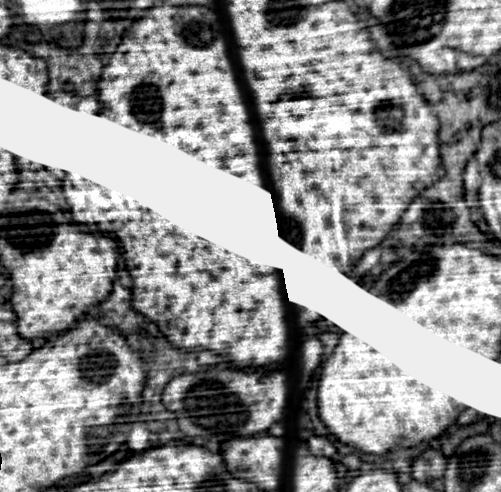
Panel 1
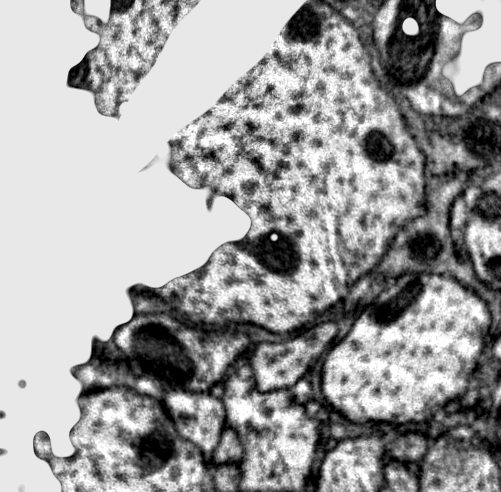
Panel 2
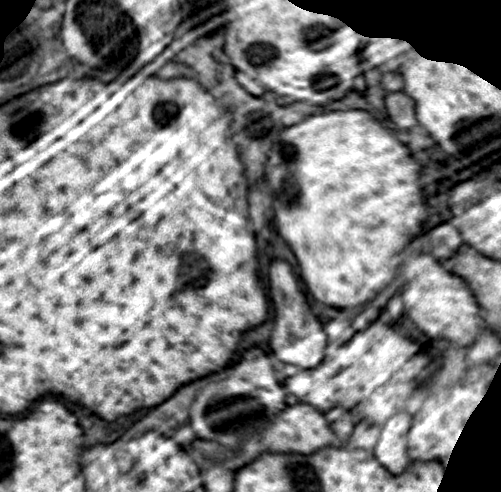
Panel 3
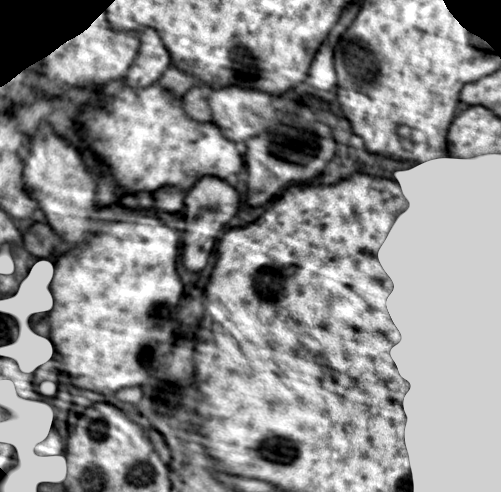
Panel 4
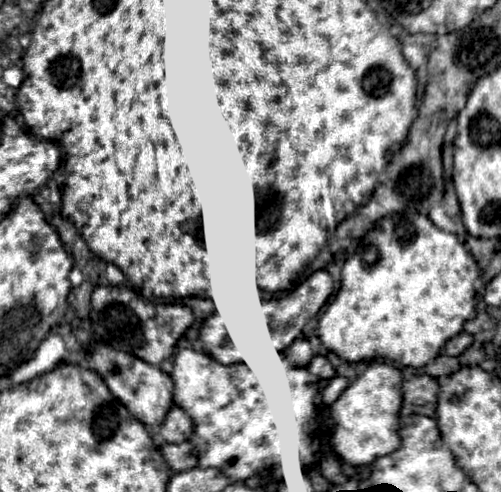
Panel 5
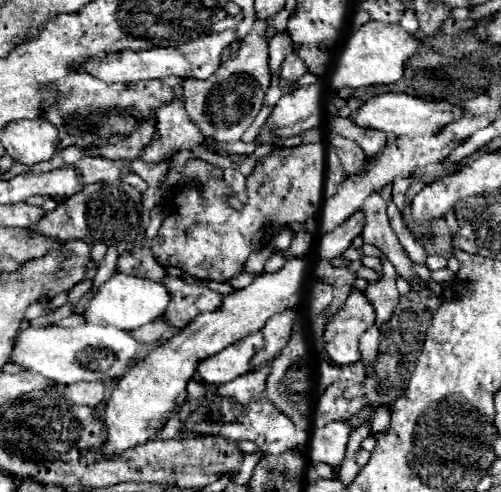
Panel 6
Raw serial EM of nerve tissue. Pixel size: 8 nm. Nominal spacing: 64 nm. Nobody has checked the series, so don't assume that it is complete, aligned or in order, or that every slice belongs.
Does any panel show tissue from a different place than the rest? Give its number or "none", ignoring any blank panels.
6

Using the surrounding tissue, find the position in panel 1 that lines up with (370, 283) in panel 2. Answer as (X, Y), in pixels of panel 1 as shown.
(375, 255)

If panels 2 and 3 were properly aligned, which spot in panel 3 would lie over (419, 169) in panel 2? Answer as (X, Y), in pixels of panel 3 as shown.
(199, 89)

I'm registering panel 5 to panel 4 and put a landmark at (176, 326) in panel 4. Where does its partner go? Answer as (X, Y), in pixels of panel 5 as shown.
(367, 236)

